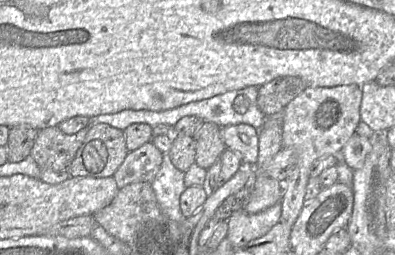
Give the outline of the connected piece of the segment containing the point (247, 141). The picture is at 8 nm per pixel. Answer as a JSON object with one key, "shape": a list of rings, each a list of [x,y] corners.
{"shape":[[[249,124],[230,125],[221,128],[226,148],[235,151],[243,165],[254,166],[259,153],[258,131]]]}

